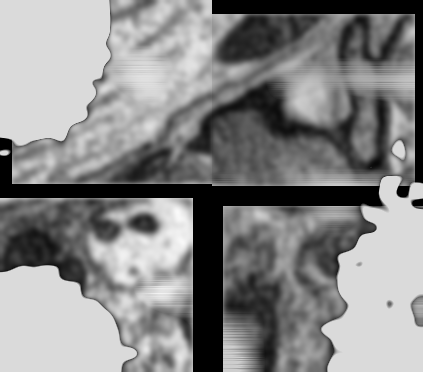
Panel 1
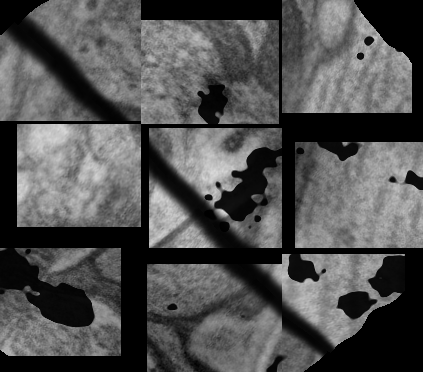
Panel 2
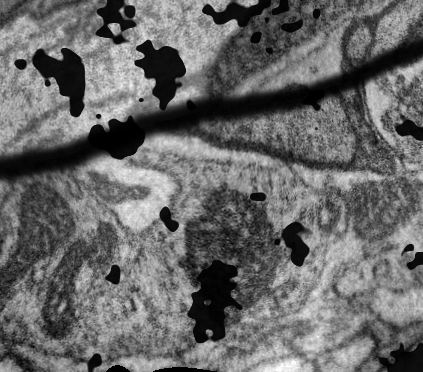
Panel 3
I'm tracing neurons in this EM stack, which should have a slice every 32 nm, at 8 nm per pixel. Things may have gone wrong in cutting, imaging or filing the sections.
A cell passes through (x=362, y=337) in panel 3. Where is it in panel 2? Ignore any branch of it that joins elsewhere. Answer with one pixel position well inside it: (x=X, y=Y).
(x=7, y=93)

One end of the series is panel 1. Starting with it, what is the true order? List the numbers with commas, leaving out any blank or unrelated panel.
1, 2, 3

